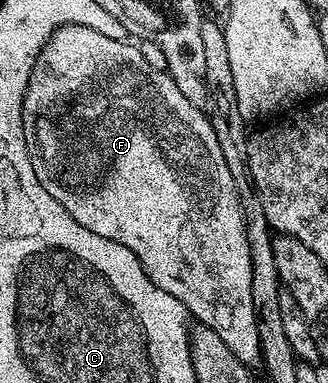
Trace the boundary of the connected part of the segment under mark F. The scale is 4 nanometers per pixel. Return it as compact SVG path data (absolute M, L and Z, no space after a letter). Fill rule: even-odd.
M68 23L53 30L35 61L23 97L21 120L25 148L31 157L35 177L39 177L43 189L47 189L47 193L51 193L51 197L55 197L55 201L59 201L59 205L63 205L63 209L67 209L67 213L71 213L71 217L83 225L83 229L91 229L91 233L99 233L99 237L107 237L107 241L119 241L119 245L127 245L127 249L139 257L139 265L143 265L147 277L151 277L151 281L155 281L163 293L171 293L171 297L179 300L198 324L215 329L223 345L227 345L227 349L231 349L231 353L235 353L241 363L260 364L257 307L251 301L251 249L247 245L247 229L235 180L227 169L227 161L223 161L223 149L219 149L219 141L215 141L215 129L211 129L208 114L202 108L191 105L191 101L179 93L168 71L151 69L151 65L143 61L140 46L132 47L125 39L106 37L95 29L87 29L87 25Z

